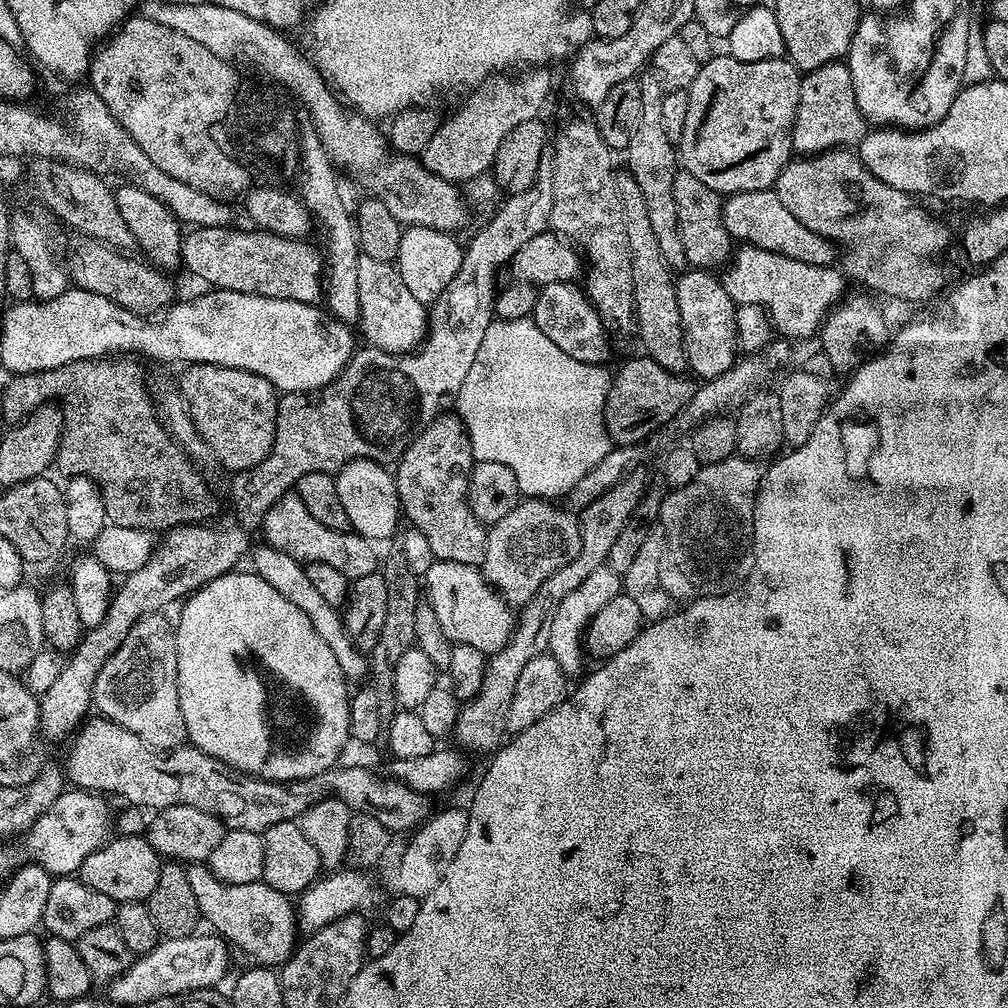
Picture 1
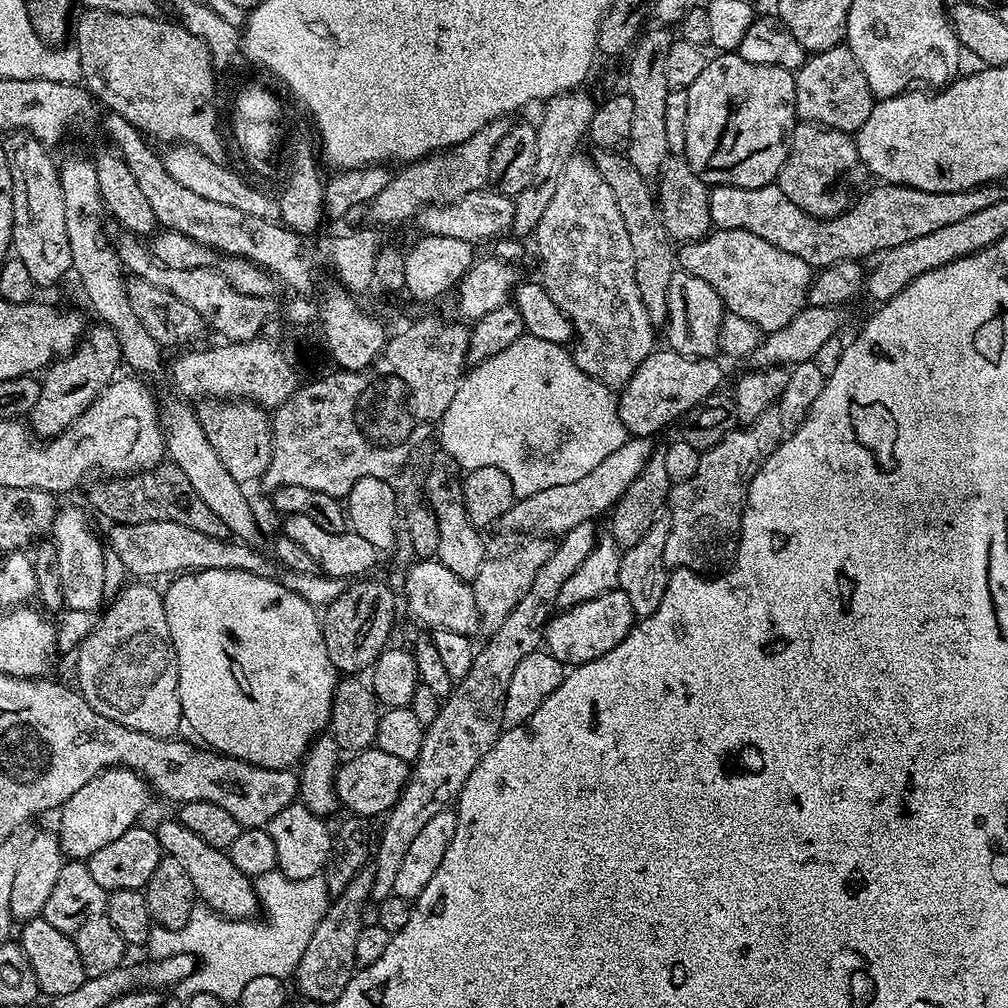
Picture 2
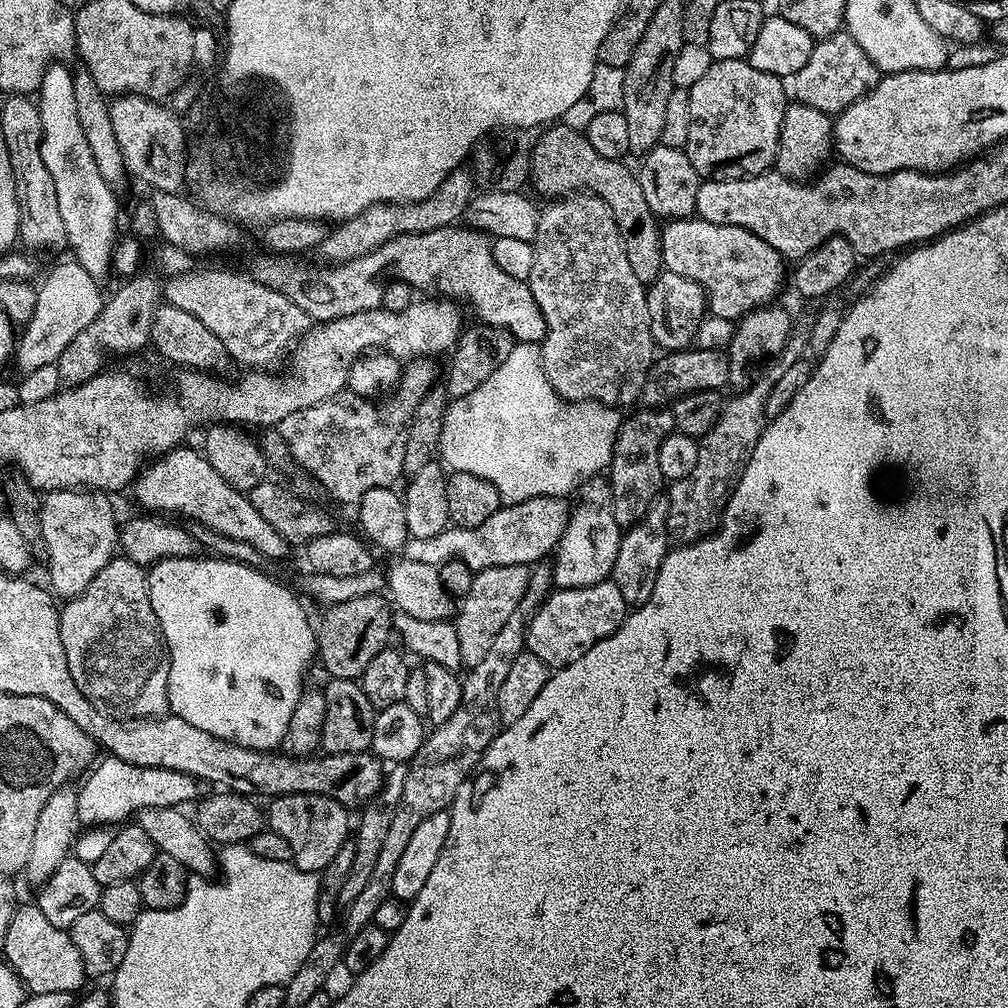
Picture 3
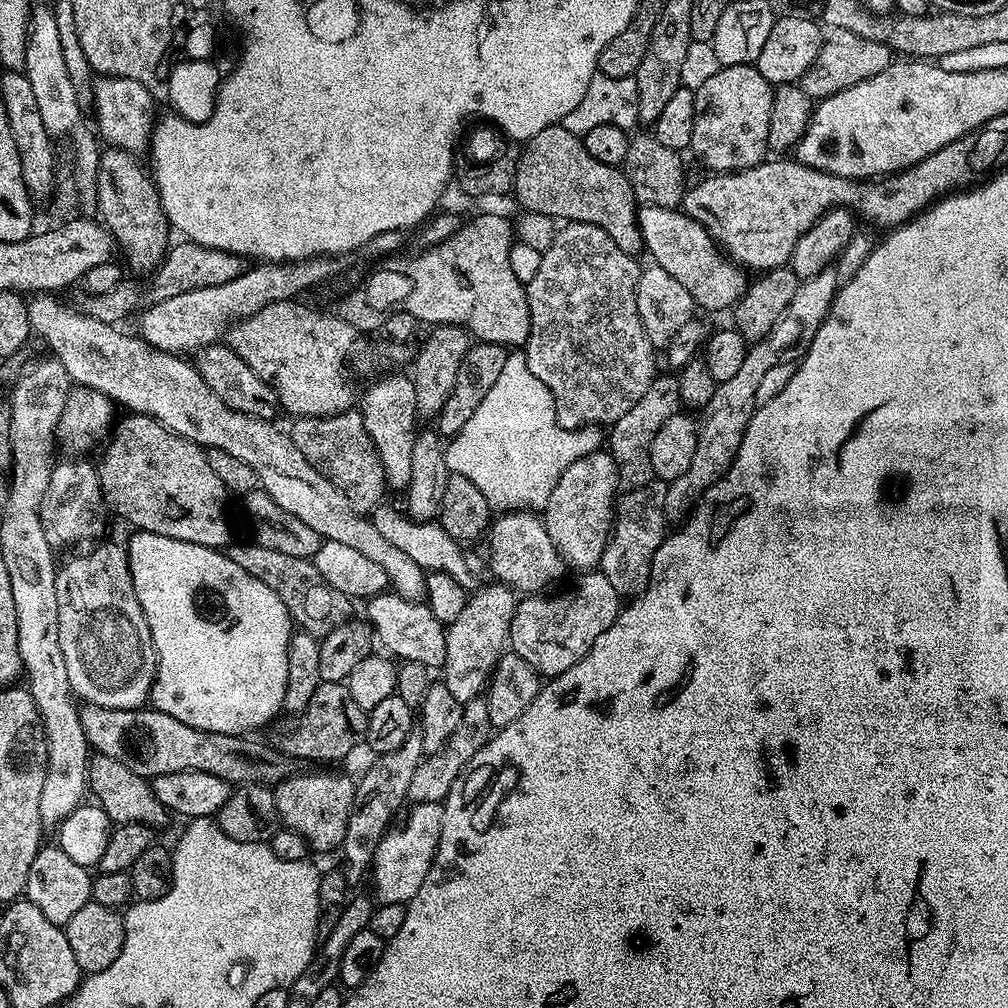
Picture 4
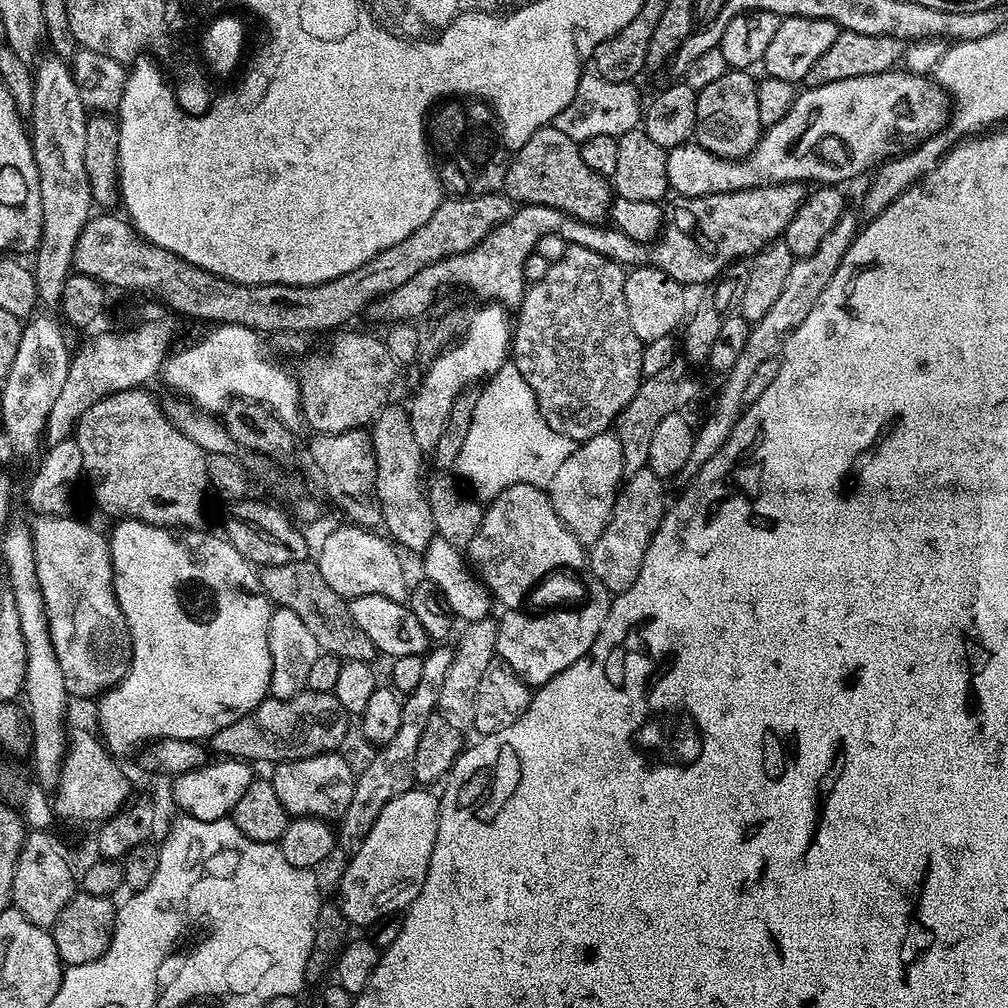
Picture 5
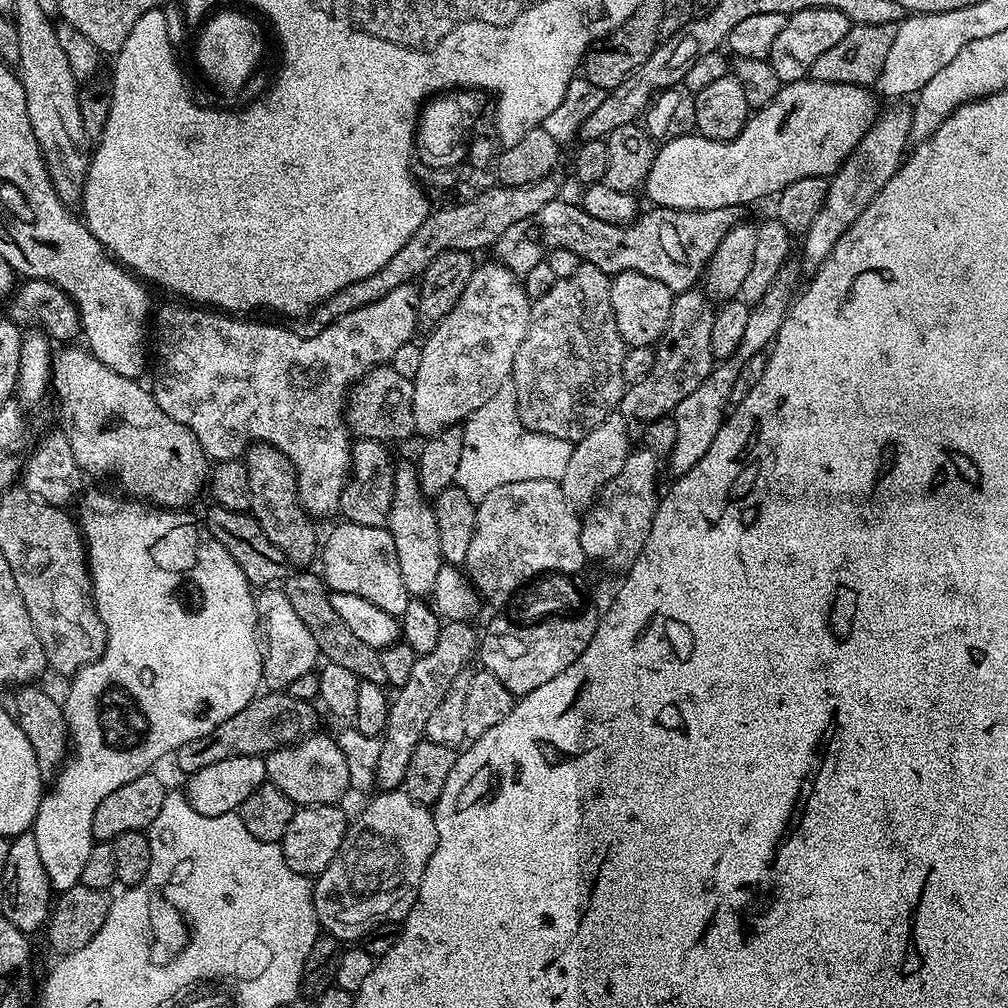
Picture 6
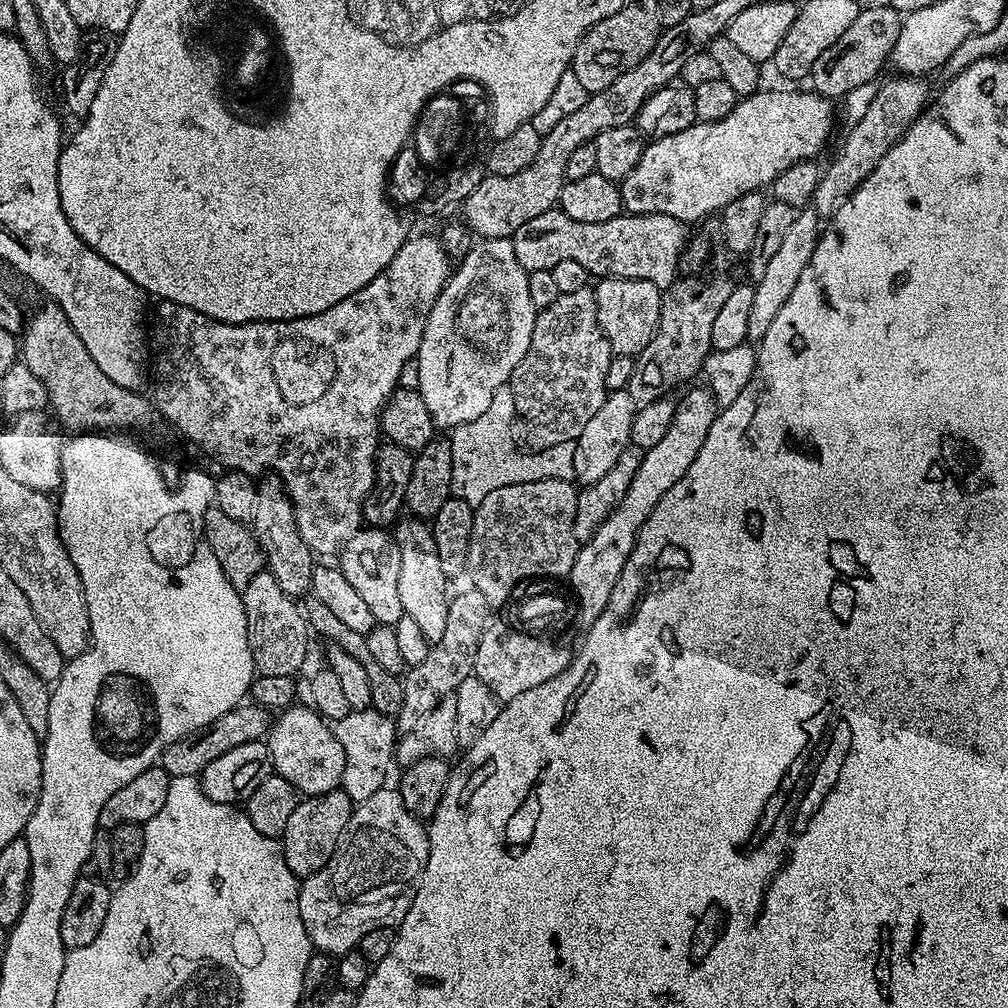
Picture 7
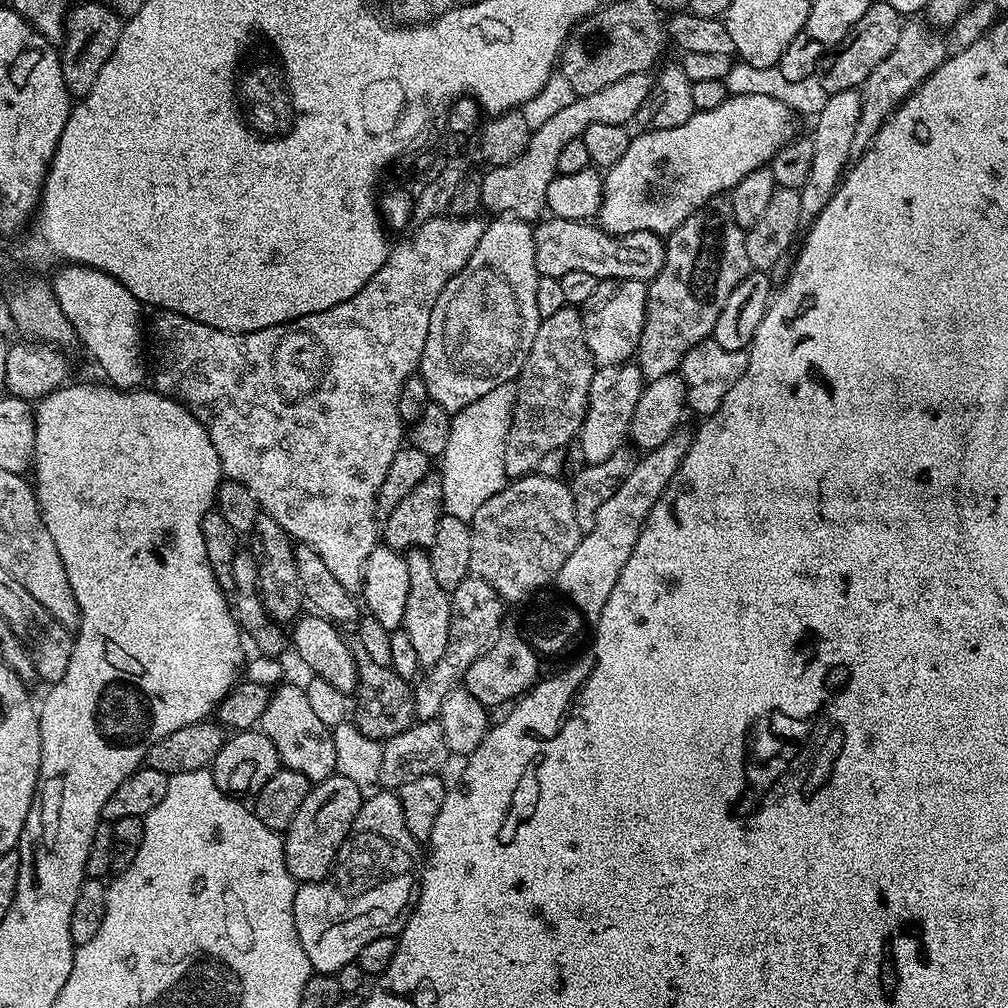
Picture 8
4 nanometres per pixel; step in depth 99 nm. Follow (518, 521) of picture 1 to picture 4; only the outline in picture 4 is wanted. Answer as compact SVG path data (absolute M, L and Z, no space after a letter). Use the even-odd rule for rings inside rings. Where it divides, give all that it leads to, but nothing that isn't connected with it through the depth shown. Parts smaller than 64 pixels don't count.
M491 582L485 588L479 587L462 606L462 614L446 628L446 658L442 669L442 682L446 690L462 705L477 699L487 689L501 656L508 644L510 622L516 613L518 596L507 585Z

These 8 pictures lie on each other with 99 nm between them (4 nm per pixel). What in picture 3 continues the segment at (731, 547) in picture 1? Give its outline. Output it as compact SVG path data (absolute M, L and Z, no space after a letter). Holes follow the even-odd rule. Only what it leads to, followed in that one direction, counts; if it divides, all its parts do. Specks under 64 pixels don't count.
M776 358L763 365L764 373L753 379L748 387L737 391L733 400L724 405L718 422L705 436L699 437L698 462L686 478L673 480L667 485L668 497L668 535L676 542L703 540L716 531L724 503L732 494L733 488L740 481L740 475L758 446L758 438L764 433L766 415L769 411L768 395L782 374L786 374L789 361Z

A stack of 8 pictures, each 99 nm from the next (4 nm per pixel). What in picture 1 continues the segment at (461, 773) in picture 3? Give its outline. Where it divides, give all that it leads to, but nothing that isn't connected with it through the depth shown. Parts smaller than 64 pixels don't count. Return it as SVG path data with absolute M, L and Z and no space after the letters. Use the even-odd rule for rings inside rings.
M633 470L617 484L610 486L610 490L594 498L594 502L587 504L579 513L580 542L574 555L557 572L550 574L550 578L546 578L546 582L542 582L542 586L538 586L538 590L534 590L532 597L522 605L506 643L485 659L478 694L474 694L472 700L461 703L454 729L454 737L461 744L461 749L491 753L501 747L506 736L506 713L510 710L510 698L514 698L514 686L526 662L547 653L548 627L550 618L554 618L554 610L558 610L558 602L562 602L570 590L578 590L578 586L582 586L584 579L596 568L605 567L610 546L614 546L614 538L618 538L618 534L622 534L624 527L636 516L636 508L644 496L645 487L643 474L640 470Z

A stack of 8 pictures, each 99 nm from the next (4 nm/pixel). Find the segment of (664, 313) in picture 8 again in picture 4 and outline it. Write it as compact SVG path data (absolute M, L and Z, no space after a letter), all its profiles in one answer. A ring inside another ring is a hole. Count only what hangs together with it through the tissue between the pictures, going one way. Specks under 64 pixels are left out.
M660 374L650 382L650 390L646 390L646 394L642 394L642 398L638 398L638 402L634 402L634 406L611 425L609 432L612 433L609 436L607 433L606 444L620 466L621 481L629 489L640 488L654 479L650 466L650 442L654 442L654 434L658 434L658 430L662 430L662 426L666 426L670 417L677 415L681 408L677 377Z

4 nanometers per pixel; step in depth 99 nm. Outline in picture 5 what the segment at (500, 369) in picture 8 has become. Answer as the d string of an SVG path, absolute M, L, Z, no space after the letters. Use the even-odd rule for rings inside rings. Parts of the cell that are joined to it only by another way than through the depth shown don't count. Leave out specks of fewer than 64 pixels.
M488 302L480 307L484 308L477 307L471 313L468 329L463 335L449 344L424 368L424 381L421 382L412 404L407 405L410 427L413 428L414 438L422 449L435 448L438 438L442 438L448 428L450 410L463 392L487 381L501 366L509 363L514 331L509 309L495 302Z

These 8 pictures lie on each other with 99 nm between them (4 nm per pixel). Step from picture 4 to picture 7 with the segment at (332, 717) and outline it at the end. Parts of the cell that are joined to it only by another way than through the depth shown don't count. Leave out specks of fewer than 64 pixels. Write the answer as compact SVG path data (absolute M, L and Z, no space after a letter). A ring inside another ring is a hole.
M241 702L235 708L230 709L222 718L210 722L205 728L199 728L196 732L186 734L178 738L170 747L164 749L160 756L159 767L164 768L169 777L195 776L206 770L214 758L222 758L226 750L234 750L234 746L243 746L251 740L264 740L270 727L270 712L268 709L253 702Z

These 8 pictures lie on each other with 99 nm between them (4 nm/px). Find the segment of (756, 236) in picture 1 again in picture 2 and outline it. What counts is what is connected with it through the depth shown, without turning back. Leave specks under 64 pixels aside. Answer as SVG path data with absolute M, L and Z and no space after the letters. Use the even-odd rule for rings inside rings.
M883 182L875 186L877 188L869 187L863 193L865 196L861 195L847 212L832 220L821 220L790 202L775 183L761 188L718 184L708 194L710 218L716 228L750 230L750 234L766 238L766 242L778 246L778 250L786 250L786 254L794 254L794 258L802 258L813 270L819 270L843 260L863 261L864 256L875 257L894 246L902 246L902 242L914 242L914 238L962 222L962 218L970 218L970 214L978 214L978 210L986 210L1002 199L1002 192L996 186L965 192L914 190L910 186Z

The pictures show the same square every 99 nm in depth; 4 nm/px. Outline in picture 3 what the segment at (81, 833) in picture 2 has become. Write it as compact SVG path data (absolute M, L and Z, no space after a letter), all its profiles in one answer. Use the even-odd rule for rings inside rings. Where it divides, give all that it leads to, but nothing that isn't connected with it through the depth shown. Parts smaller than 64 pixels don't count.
M108 754L103 757L99 763L95 765L96 773L85 782L84 785L79 785L76 793L76 805L78 806L78 818L80 824L116 824L127 821L129 818L135 817L143 808L180 808L181 806L191 805L193 802L199 801L202 796L201 781L197 780L195 776L179 772L178 770L159 769L158 774L154 775L153 769L146 766L134 766L130 762L122 762L117 756Z

